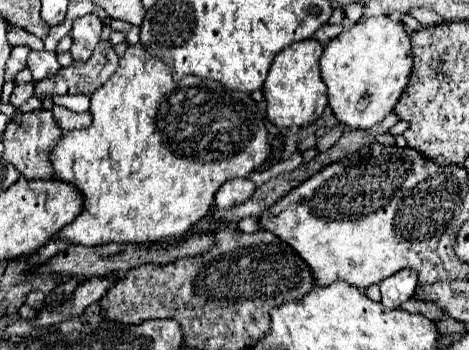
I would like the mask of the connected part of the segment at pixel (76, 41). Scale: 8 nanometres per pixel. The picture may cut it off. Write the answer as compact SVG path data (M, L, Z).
M87 14L87 16L73 22L73 30L71 30L73 46L69 50L73 56L73 62L87 62L89 60L91 52L99 44L101 28L103 28L103 24L95 14Z

